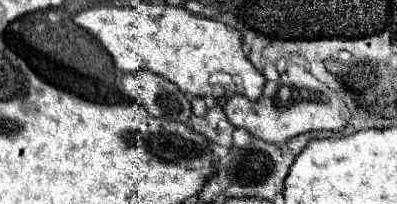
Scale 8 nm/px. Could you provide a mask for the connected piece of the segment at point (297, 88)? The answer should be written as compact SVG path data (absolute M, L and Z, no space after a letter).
M290 64L284 72L284 106L278 92L280 82L266 82L262 96L254 102L240 94L234 94L226 100L224 114L232 126L244 128L252 136L272 144L282 144L310 130L342 130L350 120L348 94L344 90L342 92L330 90L324 82L314 78L306 68L298 64Z

